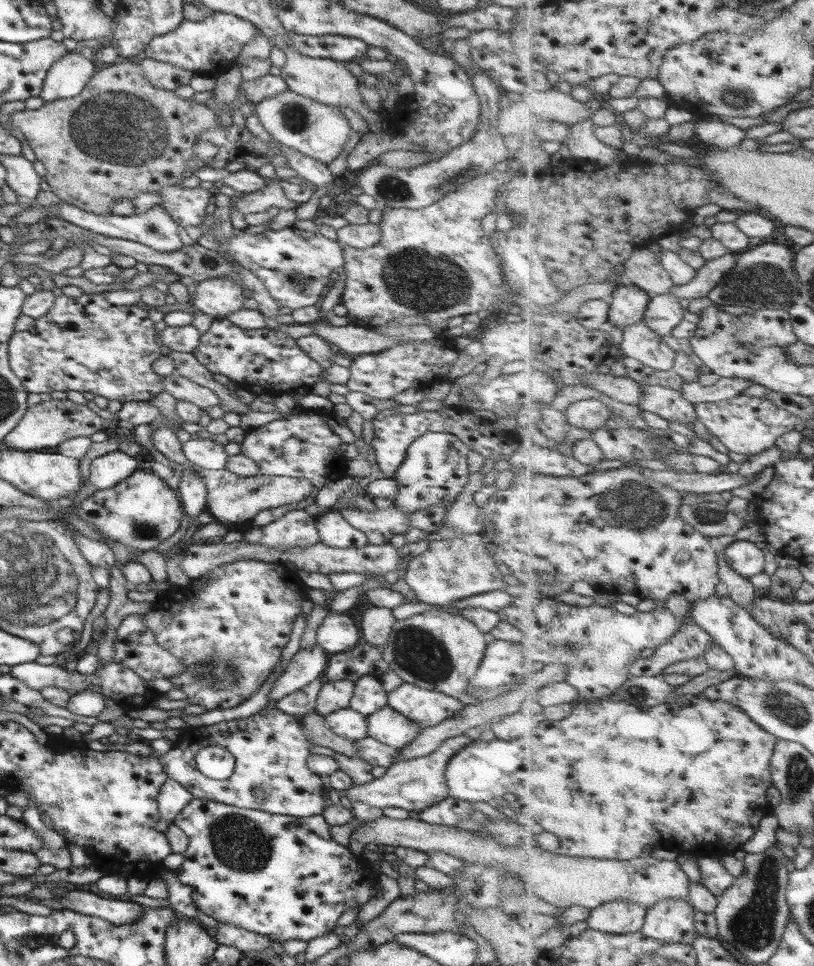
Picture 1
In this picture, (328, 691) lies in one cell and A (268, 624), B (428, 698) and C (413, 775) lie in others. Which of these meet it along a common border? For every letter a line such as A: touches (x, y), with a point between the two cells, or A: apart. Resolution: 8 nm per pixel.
A: apart
B: apart
C: apart

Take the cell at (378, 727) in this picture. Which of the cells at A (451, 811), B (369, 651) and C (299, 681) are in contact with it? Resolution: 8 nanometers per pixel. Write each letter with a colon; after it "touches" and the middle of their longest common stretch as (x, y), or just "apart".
A: apart
B: apart
C: apart

